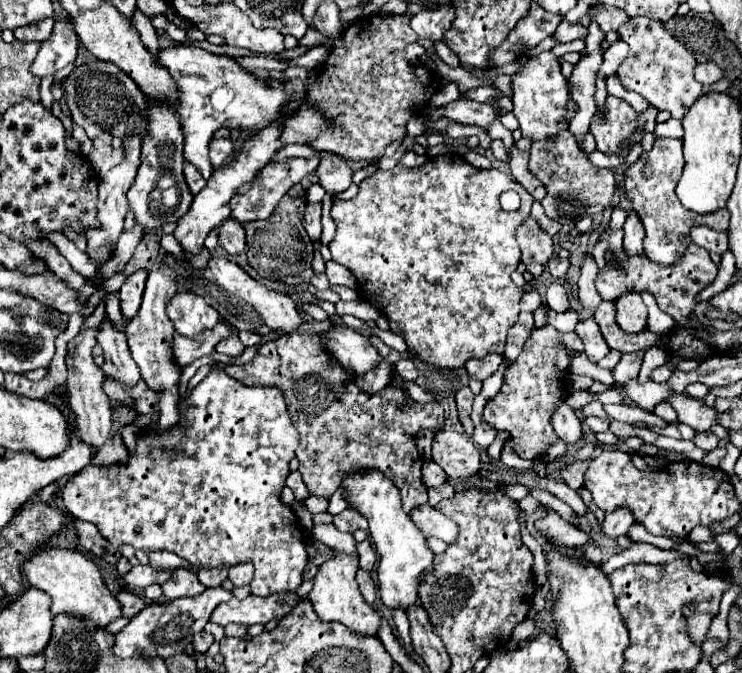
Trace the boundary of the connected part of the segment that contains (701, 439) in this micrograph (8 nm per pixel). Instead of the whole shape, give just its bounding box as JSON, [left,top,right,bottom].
[694,432,718,452]

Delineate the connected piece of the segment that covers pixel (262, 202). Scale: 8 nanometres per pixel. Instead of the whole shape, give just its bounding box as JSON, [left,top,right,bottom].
[230,156,320,224]

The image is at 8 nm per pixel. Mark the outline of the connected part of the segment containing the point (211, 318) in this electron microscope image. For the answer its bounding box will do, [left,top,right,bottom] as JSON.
[166,292,220,336]

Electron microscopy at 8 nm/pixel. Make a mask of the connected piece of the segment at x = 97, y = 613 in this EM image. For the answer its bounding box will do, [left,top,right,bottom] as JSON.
[22,548,120,626]

